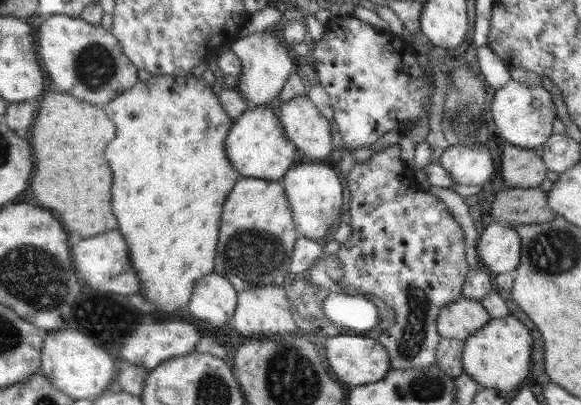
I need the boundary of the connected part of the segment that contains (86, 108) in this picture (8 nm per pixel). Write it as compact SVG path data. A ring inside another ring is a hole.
M48 90L38 99L38 112L32 128L32 138L35 146L35 168L31 176L31 190L37 202L43 208L49 208L57 214L61 224L69 232L79 232L81 239L87 239L101 234L101 232L113 231L117 228L117 220L111 212L111 170L105 160L105 148L116 137L116 126L102 109L102 106L92 105L81 101L65 92Z

